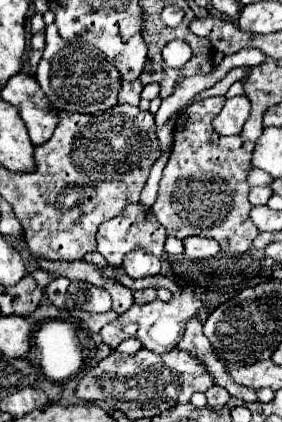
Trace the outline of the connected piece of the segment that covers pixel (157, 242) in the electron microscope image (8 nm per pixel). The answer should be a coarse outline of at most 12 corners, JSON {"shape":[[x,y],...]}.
{"shape":[[128,204],[96,234],[98,252],[120,266],[134,248],[164,252],[166,230],[148,206]]}

